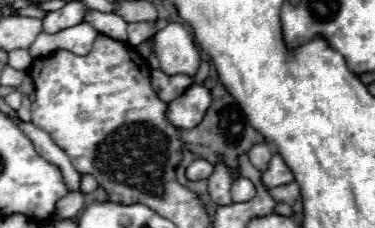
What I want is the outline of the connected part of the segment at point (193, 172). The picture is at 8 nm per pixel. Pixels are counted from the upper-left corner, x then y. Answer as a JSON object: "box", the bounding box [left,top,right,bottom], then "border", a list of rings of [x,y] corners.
{"box":[185,159,213,181],"border":[[[205,159],[193,161],[193,163],[187,167],[187,171],[185,171],[185,175],[187,175],[189,181],[207,179],[211,173],[213,173],[213,163],[209,163],[209,161],[205,161]]]}

